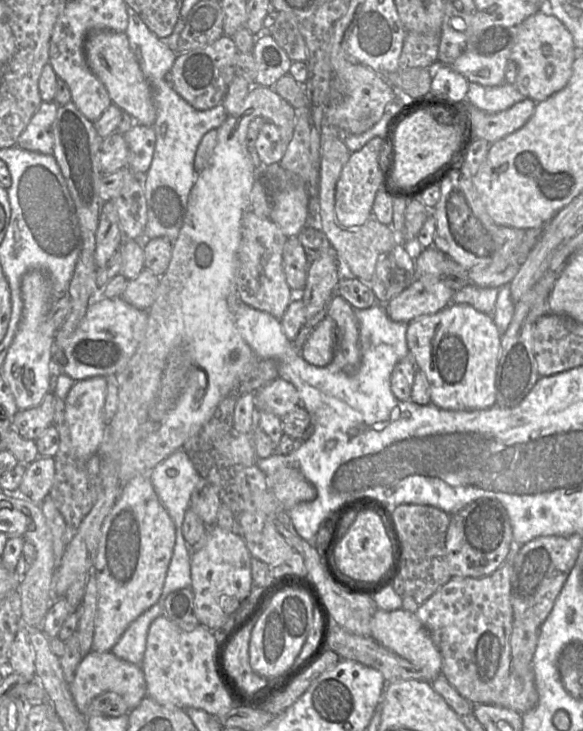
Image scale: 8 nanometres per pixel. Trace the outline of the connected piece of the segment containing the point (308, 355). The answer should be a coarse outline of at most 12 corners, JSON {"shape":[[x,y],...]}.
{"shape":[[326,316],[310,333],[301,356],[311,365],[332,363],[335,323]]}

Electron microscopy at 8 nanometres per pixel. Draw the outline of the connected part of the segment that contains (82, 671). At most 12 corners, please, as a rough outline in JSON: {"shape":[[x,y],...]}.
{"shape":[[91,650],[69,691],[87,715],[93,698],[120,695],[131,710],[146,696],[140,665]]}

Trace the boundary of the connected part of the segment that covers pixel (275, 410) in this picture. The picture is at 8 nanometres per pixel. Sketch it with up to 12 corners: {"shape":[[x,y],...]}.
{"shape":[[280,377],[254,393],[257,410],[280,418],[299,404]]}

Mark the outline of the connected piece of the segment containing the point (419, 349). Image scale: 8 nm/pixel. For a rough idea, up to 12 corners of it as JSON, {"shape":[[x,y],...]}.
{"shape":[[452,303],[409,323],[431,403],[496,405],[493,317]]}

